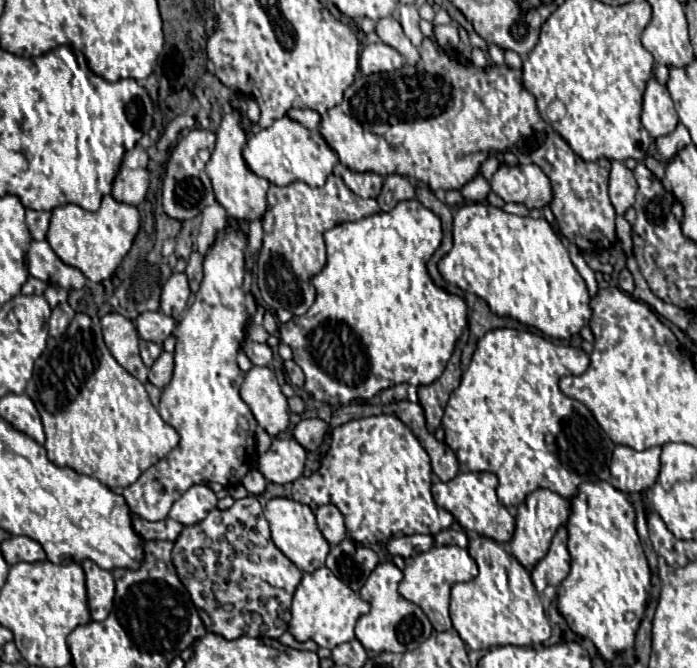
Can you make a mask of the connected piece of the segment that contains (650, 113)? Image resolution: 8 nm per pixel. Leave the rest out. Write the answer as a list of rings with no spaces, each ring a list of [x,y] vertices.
[[[655,78],[647,82],[647,90],[643,94],[643,126],[651,134],[651,138],[667,136],[679,124],[677,112],[673,108],[673,100],[665,86],[661,86]]]

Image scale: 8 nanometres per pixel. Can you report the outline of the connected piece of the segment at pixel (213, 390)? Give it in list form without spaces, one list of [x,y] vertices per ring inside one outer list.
[[[231,224],[207,250],[203,256],[201,288],[173,334],[177,340],[175,370],[171,382],[163,388],[159,414],[177,430],[181,442],[163,460],[145,470],[135,484],[123,490],[131,512],[145,520],[157,522],[167,518],[175,502],[175,490],[181,494],[201,482],[237,486],[245,474],[257,466],[259,456],[253,440],[257,422],[239,396],[245,372],[237,366],[245,328],[257,312],[255,298],[243,290],[247,240],[247,234]]]

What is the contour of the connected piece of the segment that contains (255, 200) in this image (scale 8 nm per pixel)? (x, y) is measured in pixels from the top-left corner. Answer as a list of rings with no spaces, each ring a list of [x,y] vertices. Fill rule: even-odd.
[[[233,108],[231,112],[223,114],[221,126],[217,130],[217,144],[211,154],[211,160],[207,162],[207,174],[213,182],[213,192],[217,202],[227,210],[227,216],[237,220],[255,220],[261,218],[267,210],[265,194],[269,188],[269,182],[255,172],[249,170],[249,166],[243,160],[243,148],[247,144],[247,132],[241,122],[243,112],[239,108]]]

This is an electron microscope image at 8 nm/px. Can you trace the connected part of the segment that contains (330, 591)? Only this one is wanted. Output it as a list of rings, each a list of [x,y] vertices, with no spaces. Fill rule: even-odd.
[[[319,568],[315,572],[303,574],[301,584],[297,586],[293,594],[293,606],[291,606],[291,622],[289,632],[297,642],[313,640],[321,648],[335,648],[343,642],[349,642],[355,638],[353,628],[357,620],[367,614],[369,604],[361,600],[349,586],[345,586],[337,576],[333,576],[331,570]]]

